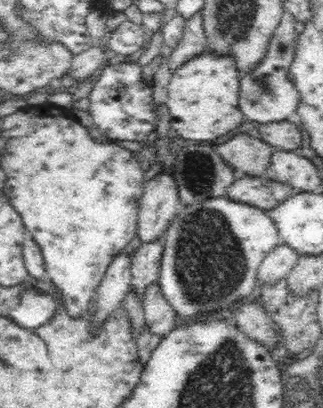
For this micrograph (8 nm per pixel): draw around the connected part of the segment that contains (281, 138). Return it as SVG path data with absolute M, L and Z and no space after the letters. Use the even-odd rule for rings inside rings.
M290 119L261 124L257 132L253 134L259 136L275 150L297 151L303 143L303 139L301 139L303 135L301 135L299 127Z

